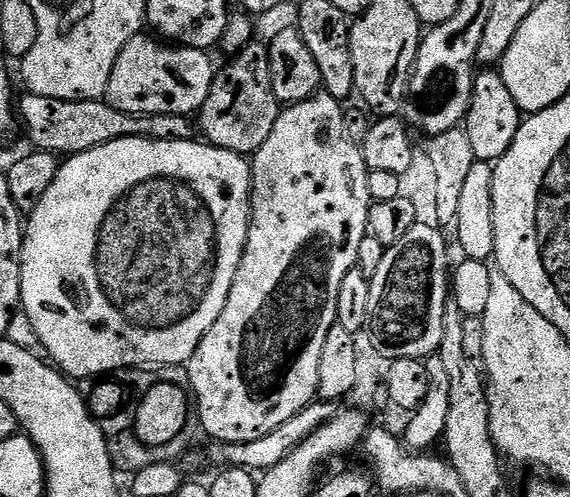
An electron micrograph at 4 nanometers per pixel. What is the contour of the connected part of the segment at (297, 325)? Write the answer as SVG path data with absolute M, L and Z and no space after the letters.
M317 95L299 101L297 105L289 105L281 108L278 119L274 123L274 131L270 131L270 139L266 139L266 143L262 143L262 147L256 153L251 154L250 164L252 166L252 199L250 202L250 224L248 226L248 242L244 248L242 255L242 263L238 263L238 275L234 275L234 283L230 287L230 299L226 299L226 307L222 307L222 315L218 315L218 323L214 323L214 327L210 327L210 331L206 331L206 335L198 343L198 347L194 351L194 355L186 362L189 373L190 393L194 398L195 408L200 414L200 428L205 434L209 433L211 440L216 443L229 445L230 443L246 443L254 439L262 439L262 435L270 435L270 431L274 431L274 427L282 427L282 423L286 423L286 419L291 419L293 415L298 415L298 411L302 411L310 404L311 401L317 400L316 392L318 391L318 367L322 356L322 347L326 343L326 335L330 332L330 327L336 324L336 312L338 311L338 287L342 287L342 279L346 279L346 275L350 270L357 268L356 260L358 259L358 246L362 243L362 239L369 236L368 232L368 210L373 204L373 199L368 190L368 174L369 170L364 162L364 155L359 144L352 142L352 137L348 134L348 125L344 122L344 113L341 102L335 101L327 95Z

